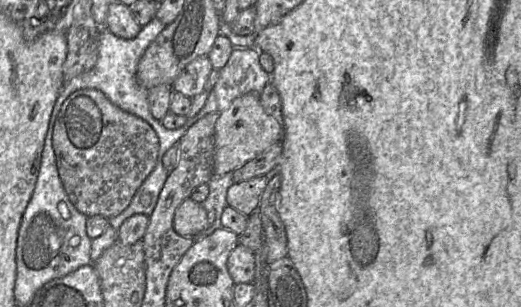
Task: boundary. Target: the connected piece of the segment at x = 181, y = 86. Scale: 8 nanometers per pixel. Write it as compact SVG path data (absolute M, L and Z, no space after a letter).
M200 56L190 62L178 75L172 84L173 91L186 97L199 95L208 80L213 67L207 56Z

